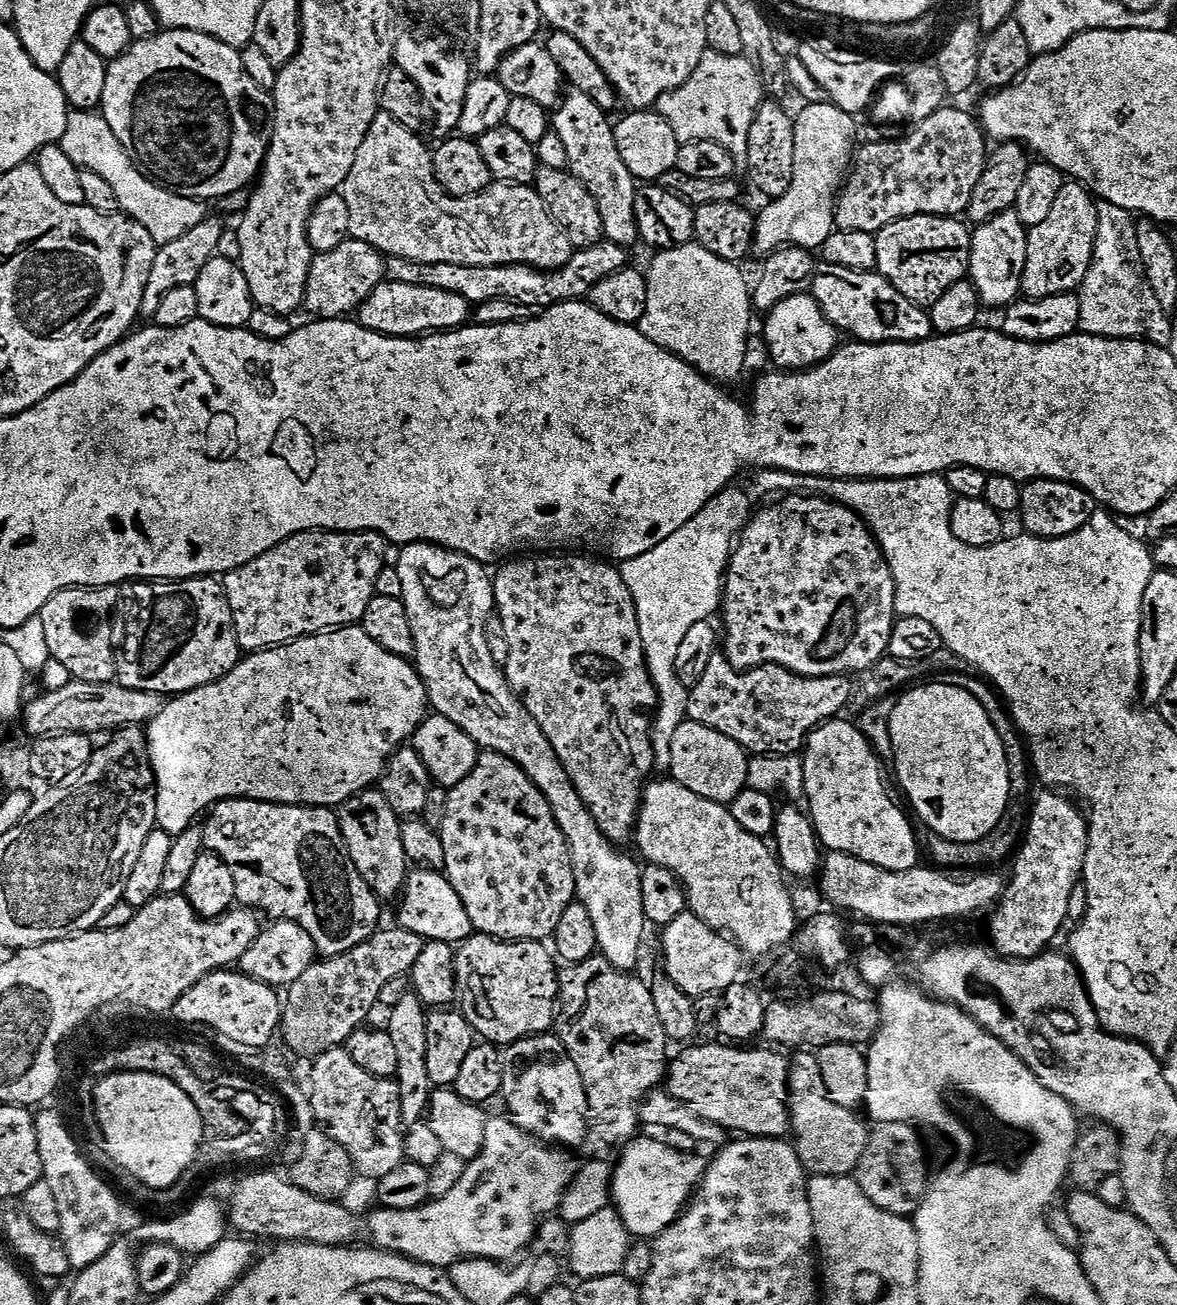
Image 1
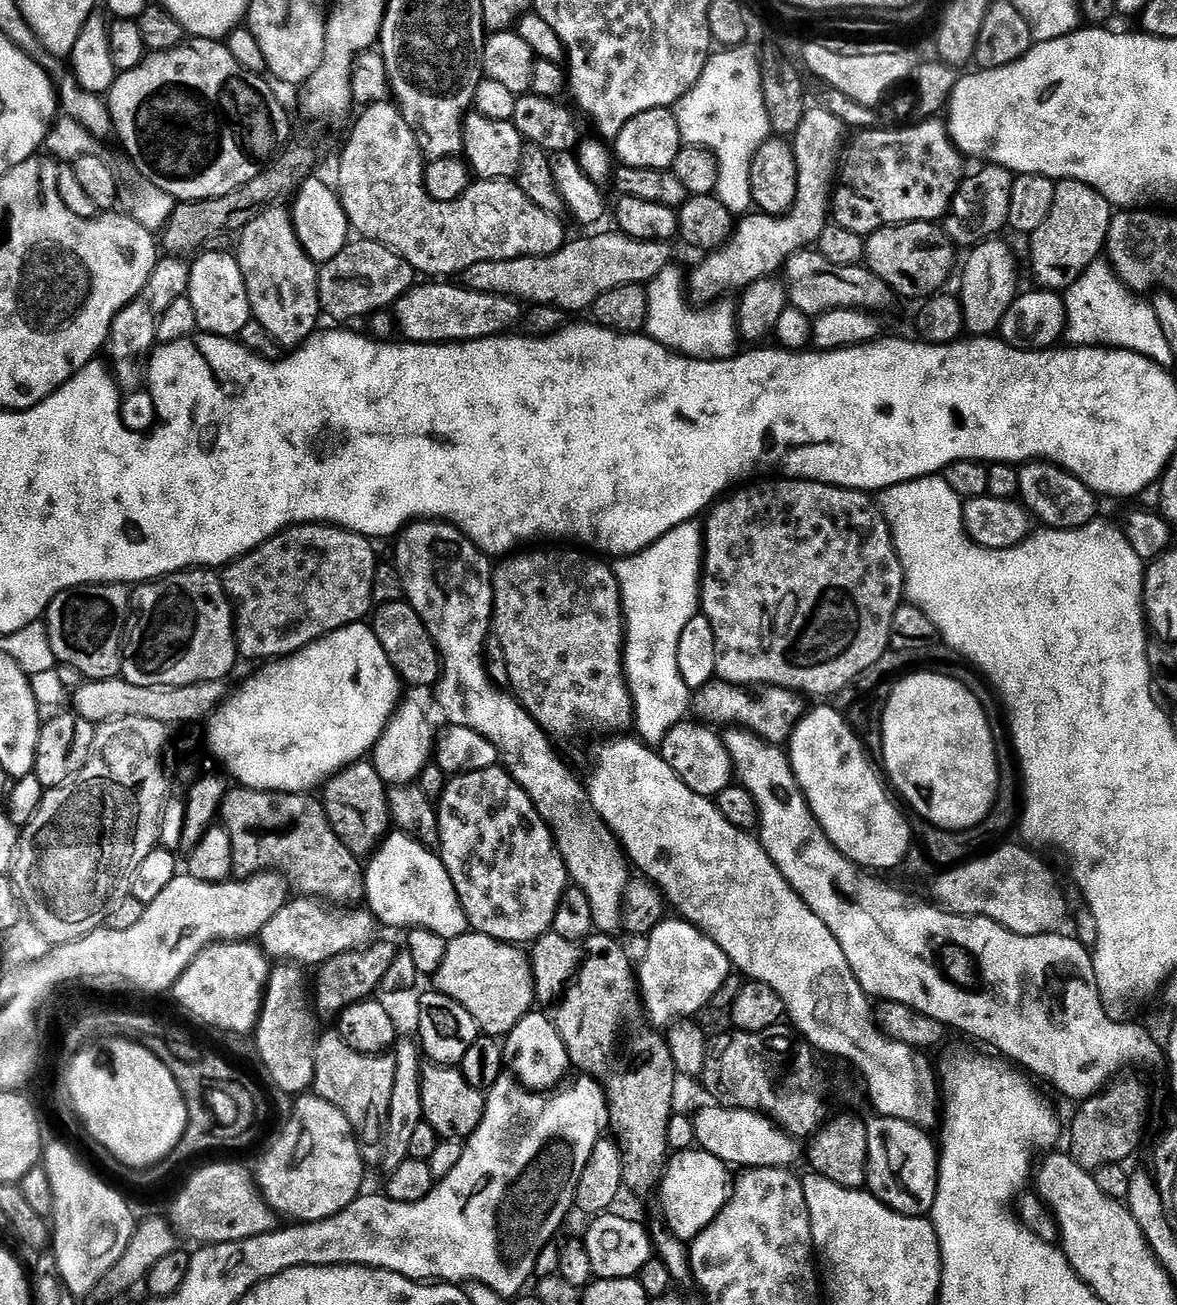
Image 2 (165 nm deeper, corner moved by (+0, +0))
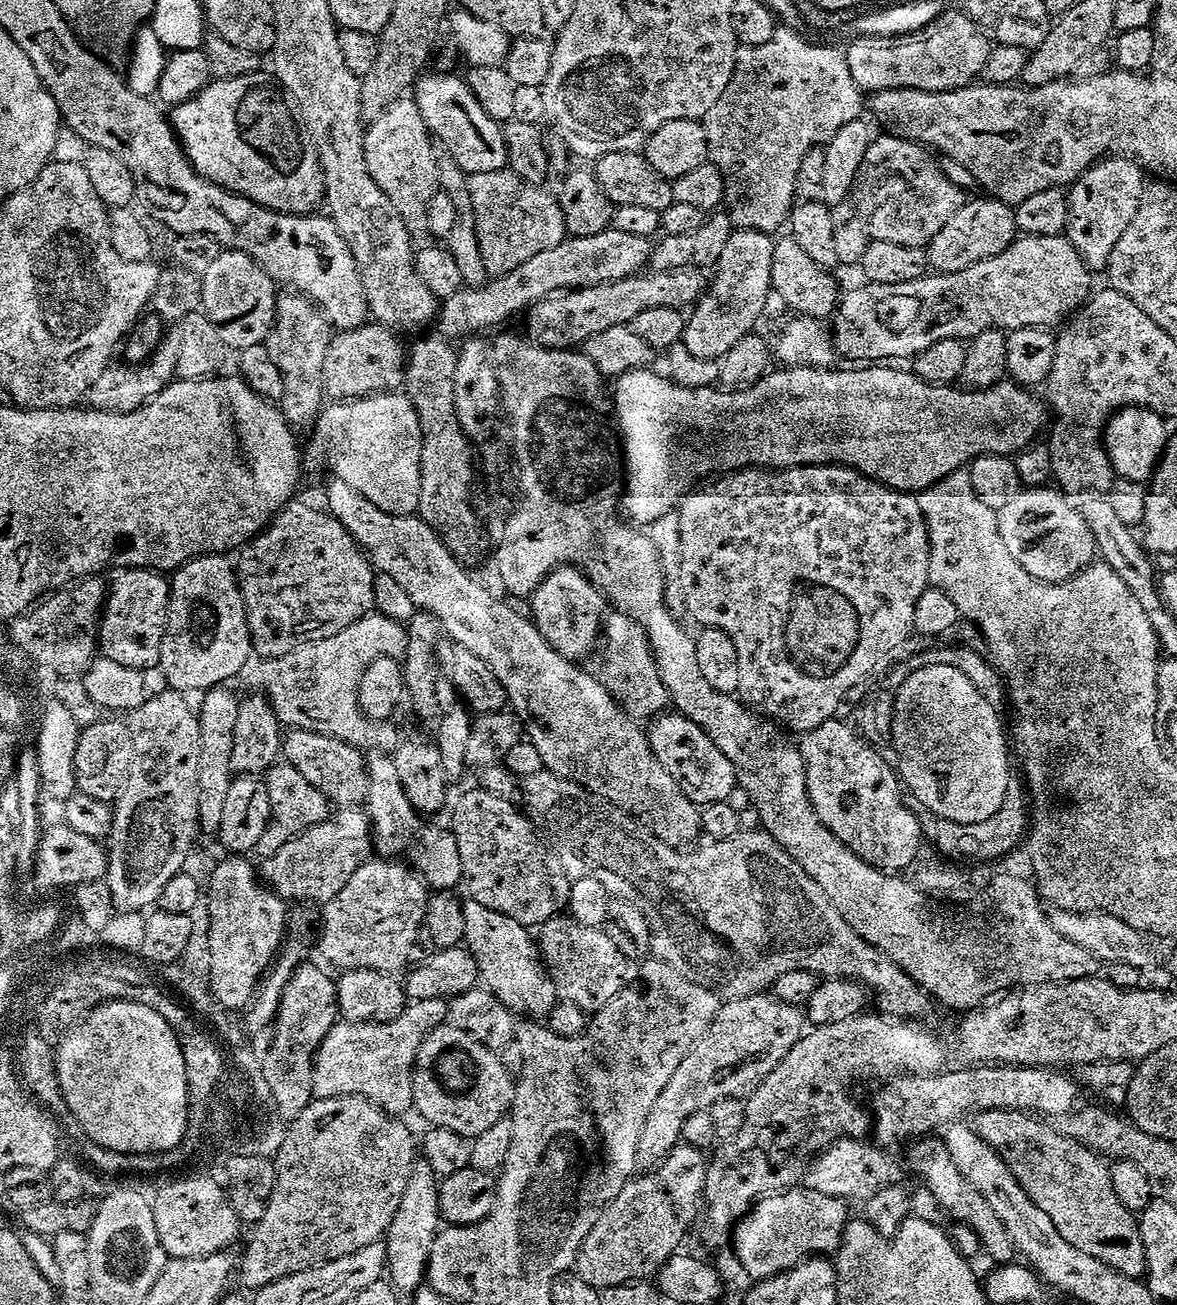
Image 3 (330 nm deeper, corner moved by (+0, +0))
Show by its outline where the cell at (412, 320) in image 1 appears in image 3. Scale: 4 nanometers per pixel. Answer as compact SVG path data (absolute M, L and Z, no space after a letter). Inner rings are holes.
M683 268L677 272L649 271L647 274L630 276L616 283L558 292L547 300L538 302L526 312L527 339L542 348L568 350L575 345L572 344L575 340L584 342L589 337L610 330L611 327L630 326L634 318L638 318L638 314L645 310L691 309L699 305L705 295L704 275L703 271L695 268Z

